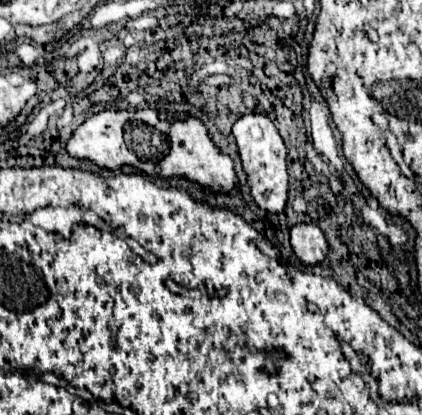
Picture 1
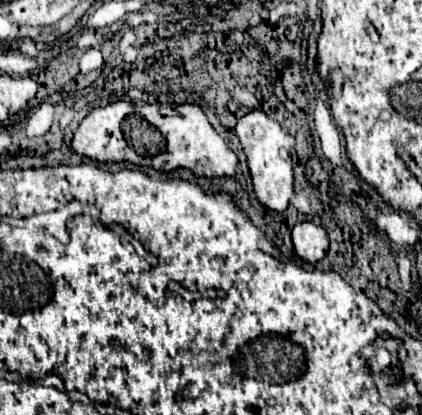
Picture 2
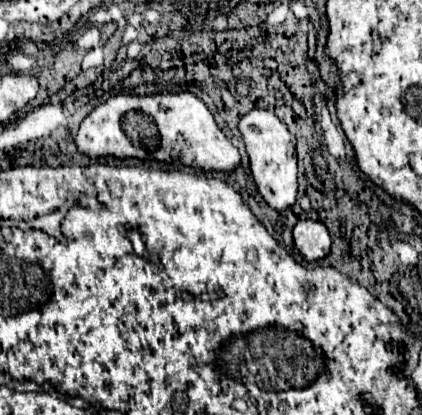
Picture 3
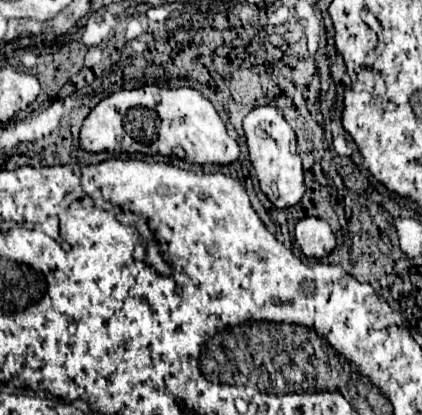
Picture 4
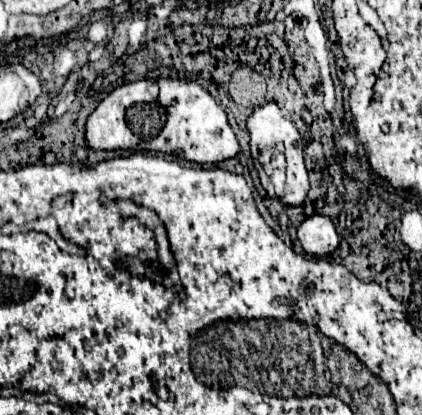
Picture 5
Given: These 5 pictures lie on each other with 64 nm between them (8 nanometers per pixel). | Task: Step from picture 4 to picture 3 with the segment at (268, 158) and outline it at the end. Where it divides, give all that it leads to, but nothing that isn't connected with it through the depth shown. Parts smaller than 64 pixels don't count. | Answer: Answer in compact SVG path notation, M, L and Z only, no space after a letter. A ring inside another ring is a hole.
M254 108L246 116L242 116L238 128L246 142L246 152L250 156L250 170L258 186L258 192L274 210L290 208L298 196L296 138L274 112L262 110L262 108Z

